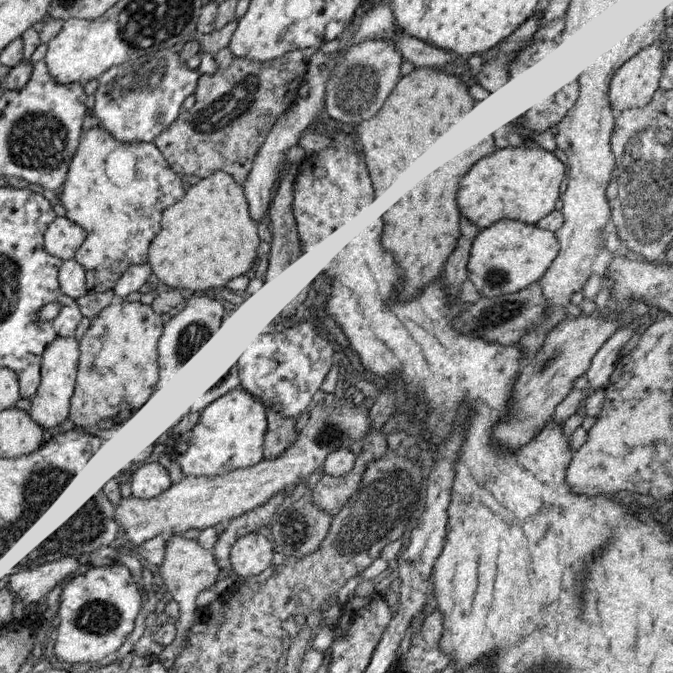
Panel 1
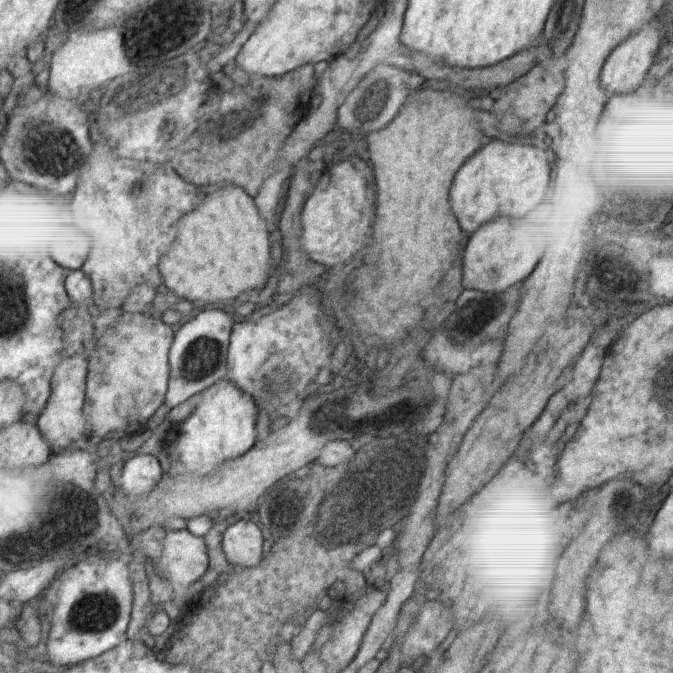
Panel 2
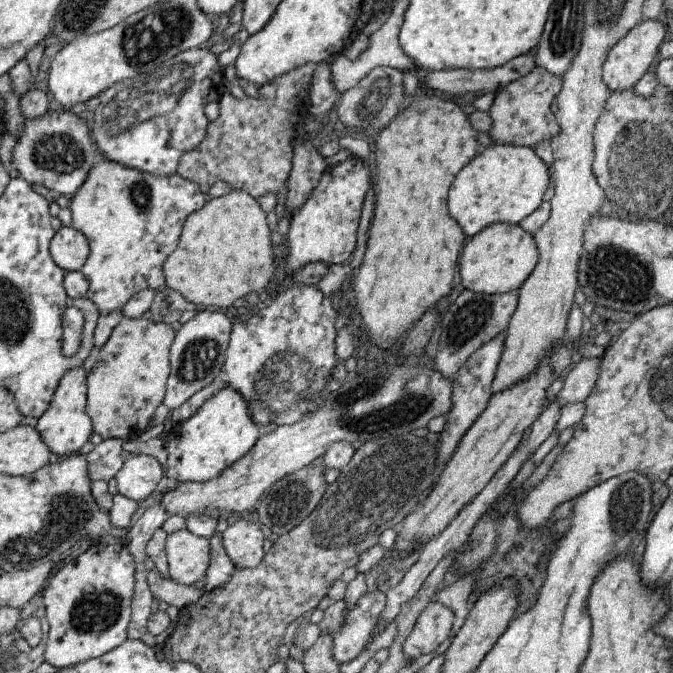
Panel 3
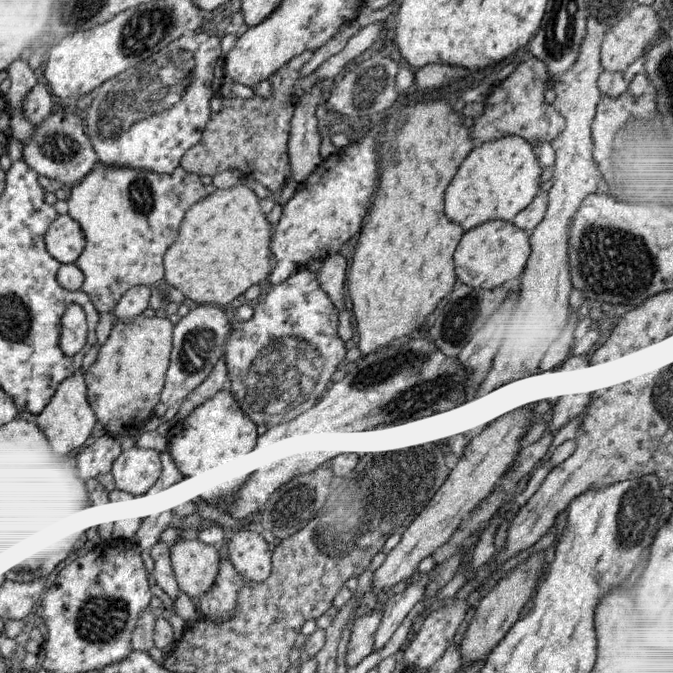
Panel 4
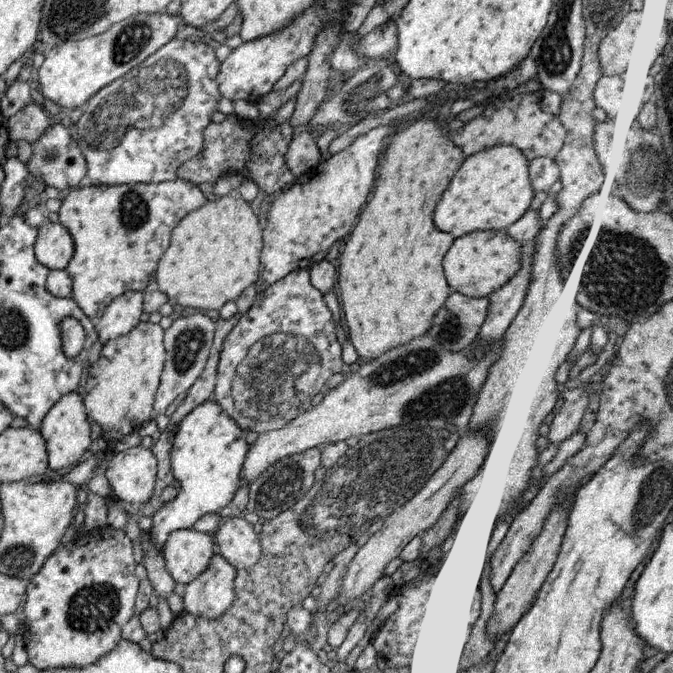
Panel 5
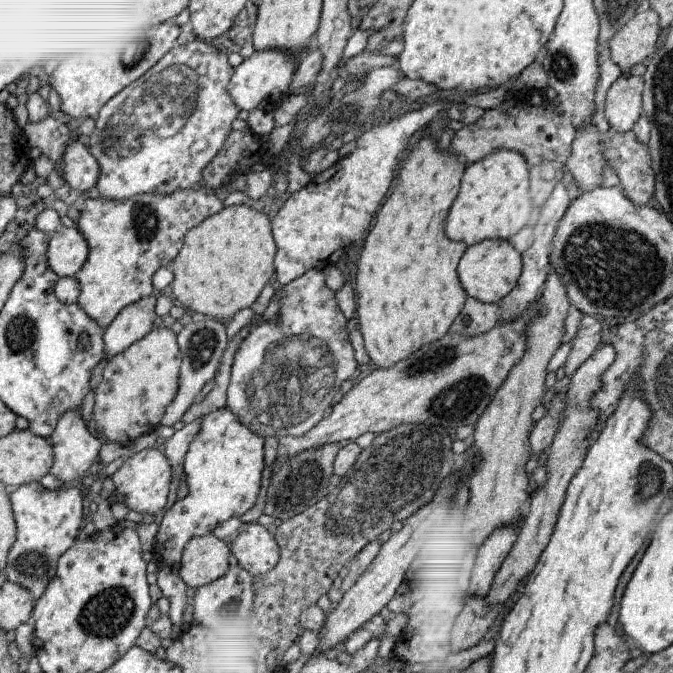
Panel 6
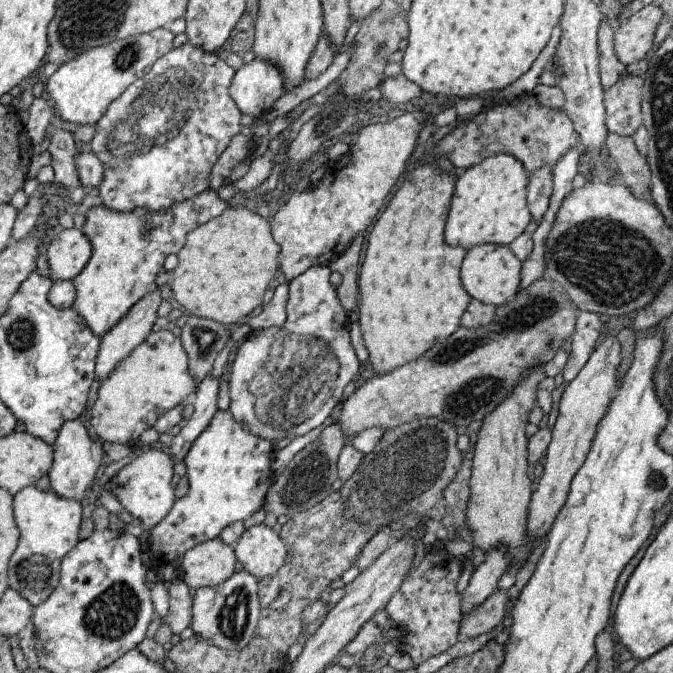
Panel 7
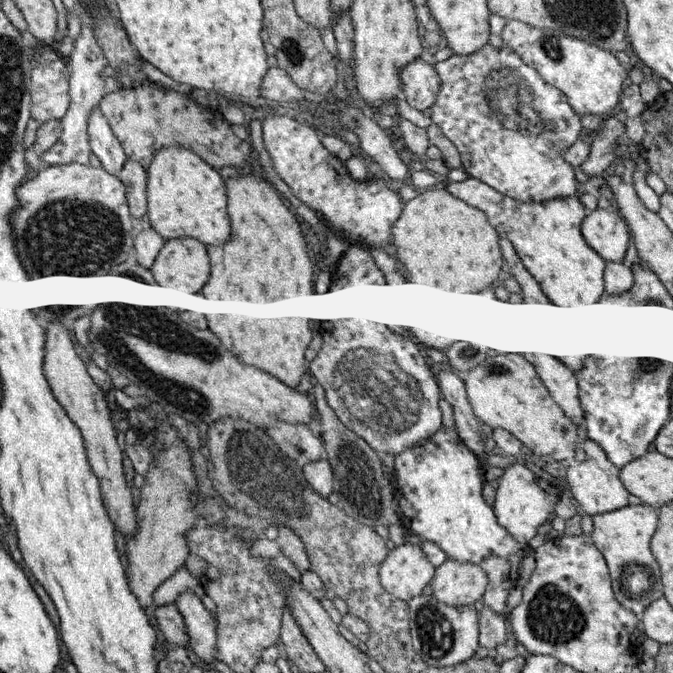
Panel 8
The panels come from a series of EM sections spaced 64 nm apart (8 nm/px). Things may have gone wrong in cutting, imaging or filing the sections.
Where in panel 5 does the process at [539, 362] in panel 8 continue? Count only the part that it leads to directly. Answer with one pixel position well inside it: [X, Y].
[121, 317]

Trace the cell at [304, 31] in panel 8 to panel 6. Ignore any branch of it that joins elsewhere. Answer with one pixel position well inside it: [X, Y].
[386, 19]

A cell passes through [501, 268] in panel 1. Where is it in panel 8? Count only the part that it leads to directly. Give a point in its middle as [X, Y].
[182, 267]

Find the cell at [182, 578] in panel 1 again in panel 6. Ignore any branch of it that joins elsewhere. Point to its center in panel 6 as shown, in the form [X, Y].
[203, 559]

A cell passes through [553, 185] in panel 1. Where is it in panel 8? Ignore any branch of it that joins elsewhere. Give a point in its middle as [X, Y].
[185, 196]

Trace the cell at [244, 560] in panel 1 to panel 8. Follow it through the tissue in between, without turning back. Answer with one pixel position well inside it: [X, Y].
[405, 573]

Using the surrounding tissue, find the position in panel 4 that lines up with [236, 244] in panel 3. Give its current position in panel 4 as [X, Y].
[233, 236]

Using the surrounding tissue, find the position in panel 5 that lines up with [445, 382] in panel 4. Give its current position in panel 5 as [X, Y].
[443, 391]

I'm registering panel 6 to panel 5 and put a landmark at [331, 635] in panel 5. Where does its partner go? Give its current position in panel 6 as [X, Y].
[348, 640]

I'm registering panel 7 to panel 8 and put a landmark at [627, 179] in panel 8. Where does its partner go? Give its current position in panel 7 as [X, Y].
[47, 199]

